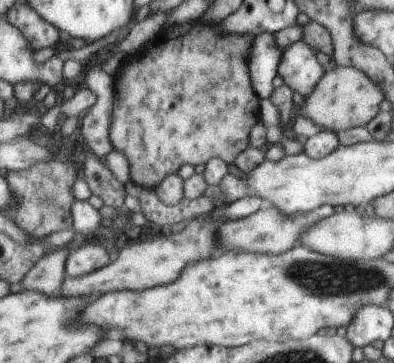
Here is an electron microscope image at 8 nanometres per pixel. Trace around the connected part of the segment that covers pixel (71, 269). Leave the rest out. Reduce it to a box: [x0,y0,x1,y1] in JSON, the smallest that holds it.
[65,241,109,277]

